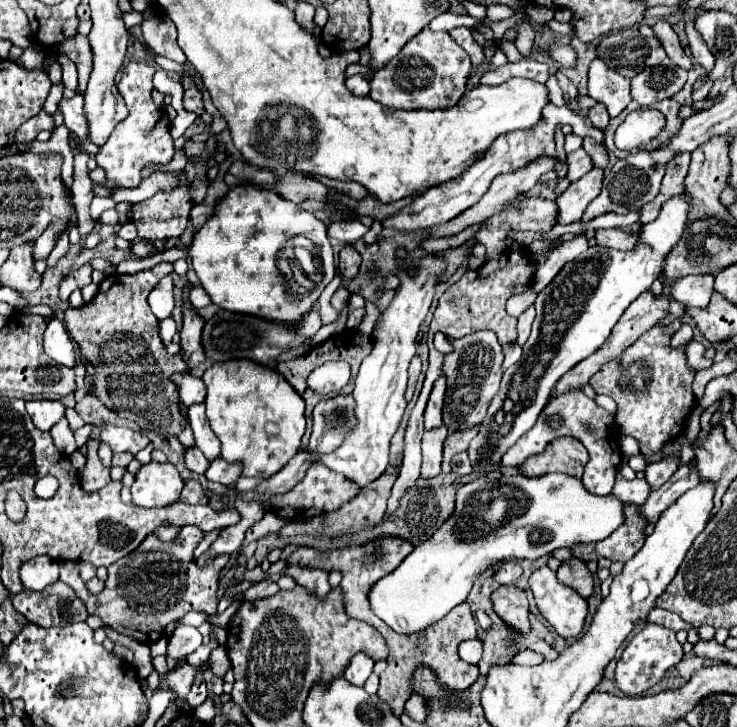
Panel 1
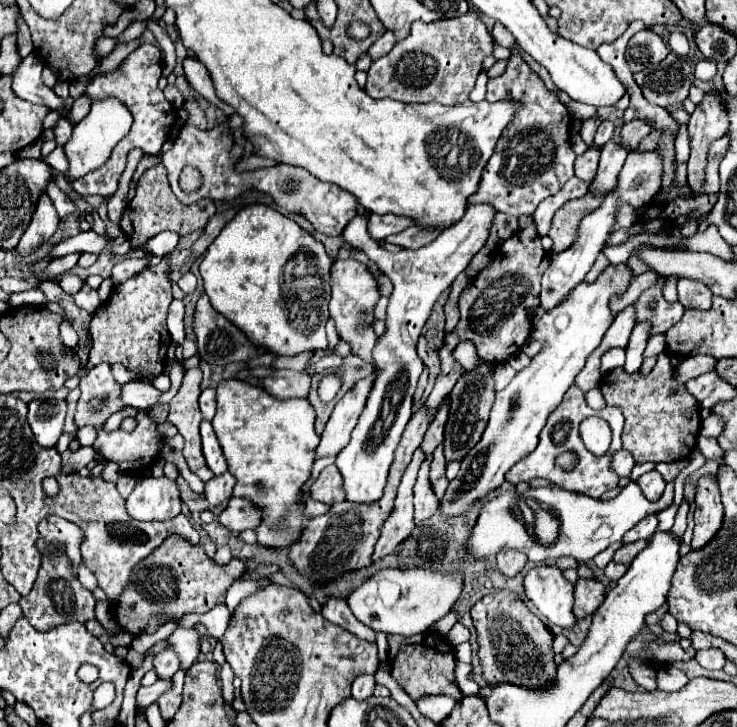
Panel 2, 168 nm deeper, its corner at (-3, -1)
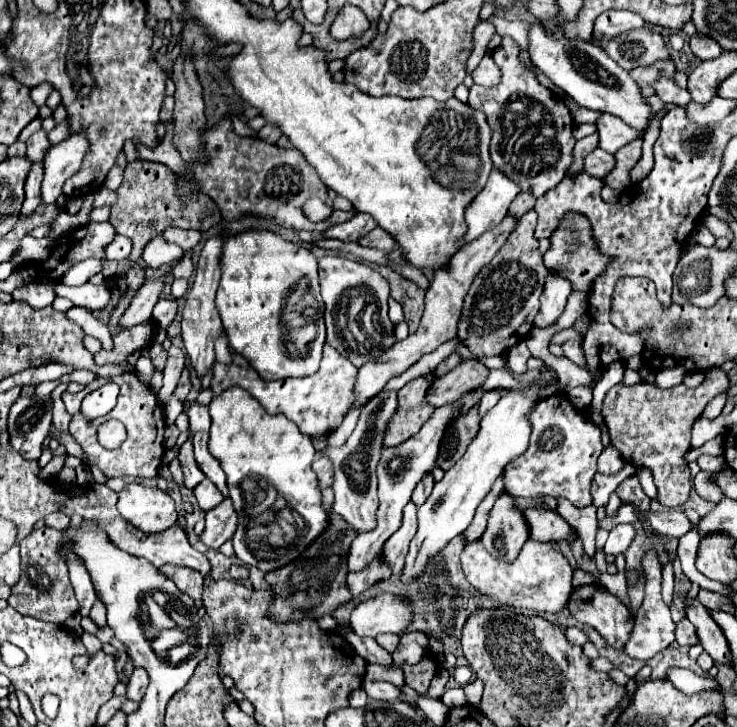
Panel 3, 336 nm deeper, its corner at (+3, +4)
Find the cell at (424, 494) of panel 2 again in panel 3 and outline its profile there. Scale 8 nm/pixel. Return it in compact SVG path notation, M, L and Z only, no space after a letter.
M409 502L403 512L401 528L383 546L383 554L389 560L393 574L403 568L409 550L409 540L415 536L415 530L417 530L417 506L415 502Z

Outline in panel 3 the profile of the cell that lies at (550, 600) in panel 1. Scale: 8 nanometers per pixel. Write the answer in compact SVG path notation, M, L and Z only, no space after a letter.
M527 540L517 560L511 564L491 558L491 554L483 548L483 544L475 542L463 550L461 564L471 586L475 586L483 594L497 598L501 604L509 604L509 606L559 612L565 608L569 594L573 590L571 586L573 570L567 558L561 552L557 552L555 546L543 546L541 542Z

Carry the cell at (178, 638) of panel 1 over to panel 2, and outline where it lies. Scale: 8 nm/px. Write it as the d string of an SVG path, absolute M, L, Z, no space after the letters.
M163 649L159 655L153 659L153 669L157 673L157 679L171 679L175 671L179 669L179 659L173 649Z

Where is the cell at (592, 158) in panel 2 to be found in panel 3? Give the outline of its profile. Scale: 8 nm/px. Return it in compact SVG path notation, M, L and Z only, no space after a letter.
M597 148L591 154L587 154L587 158L583 160L583 166L589 176L603 178L611 170L611 166L615 166L615 158L613 158L613 154L607 154L605 150Z

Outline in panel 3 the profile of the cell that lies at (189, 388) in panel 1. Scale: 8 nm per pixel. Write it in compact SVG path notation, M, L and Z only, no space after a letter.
M193 402L191 408L189 408L189 412L187 412L187 416L189 416L189 428L191 428L191 432L201 432L201 430L207 432L209 430L211 418L209 418L209 408L207 406L203 406L199 402Z

